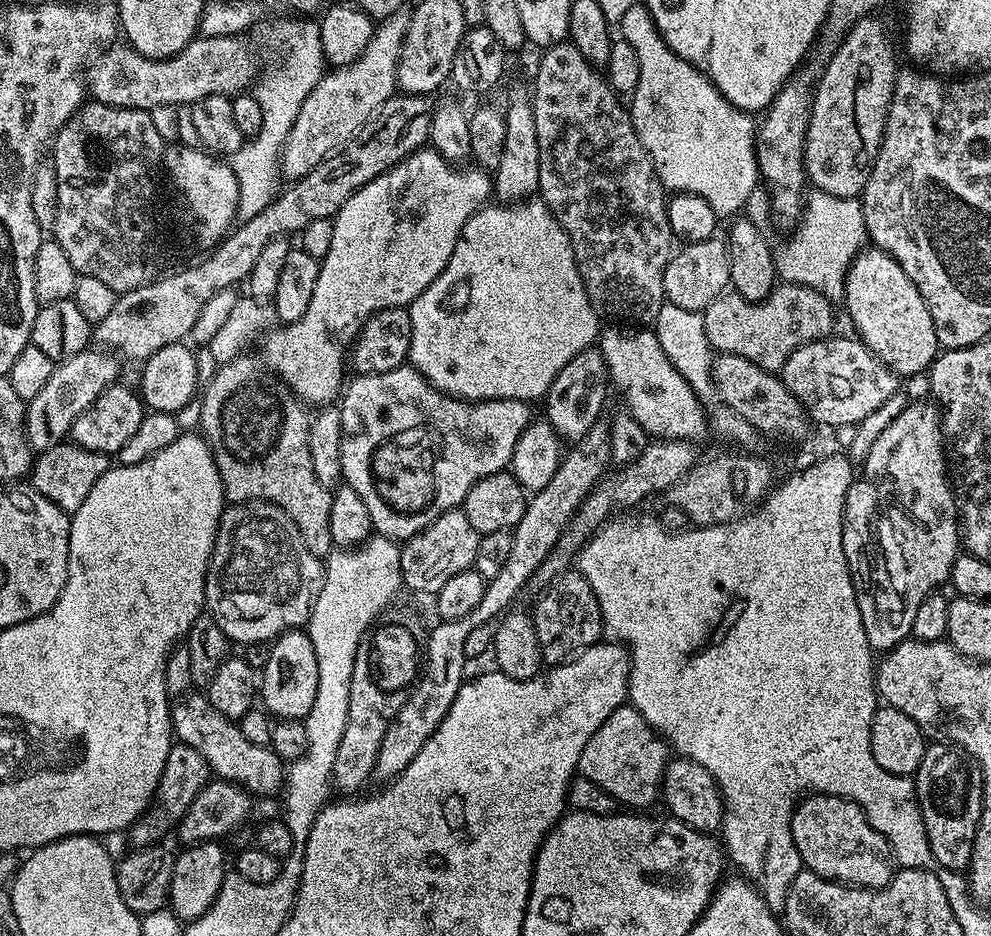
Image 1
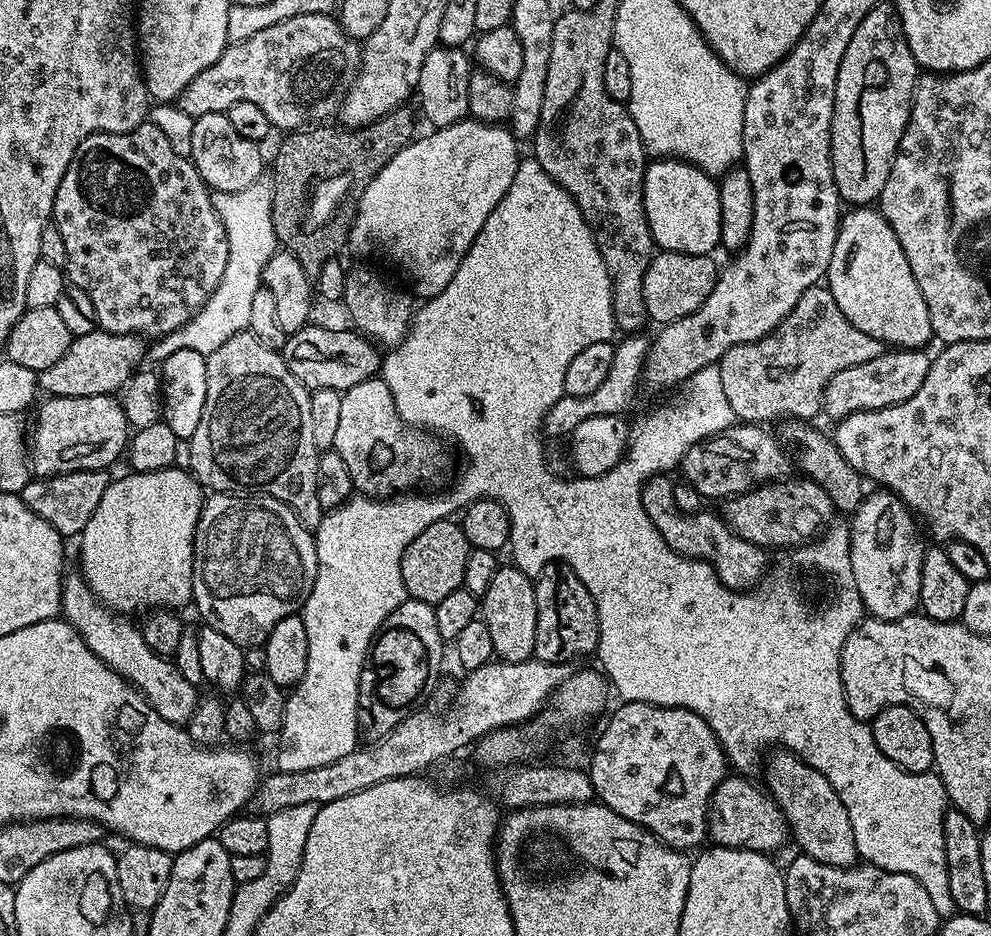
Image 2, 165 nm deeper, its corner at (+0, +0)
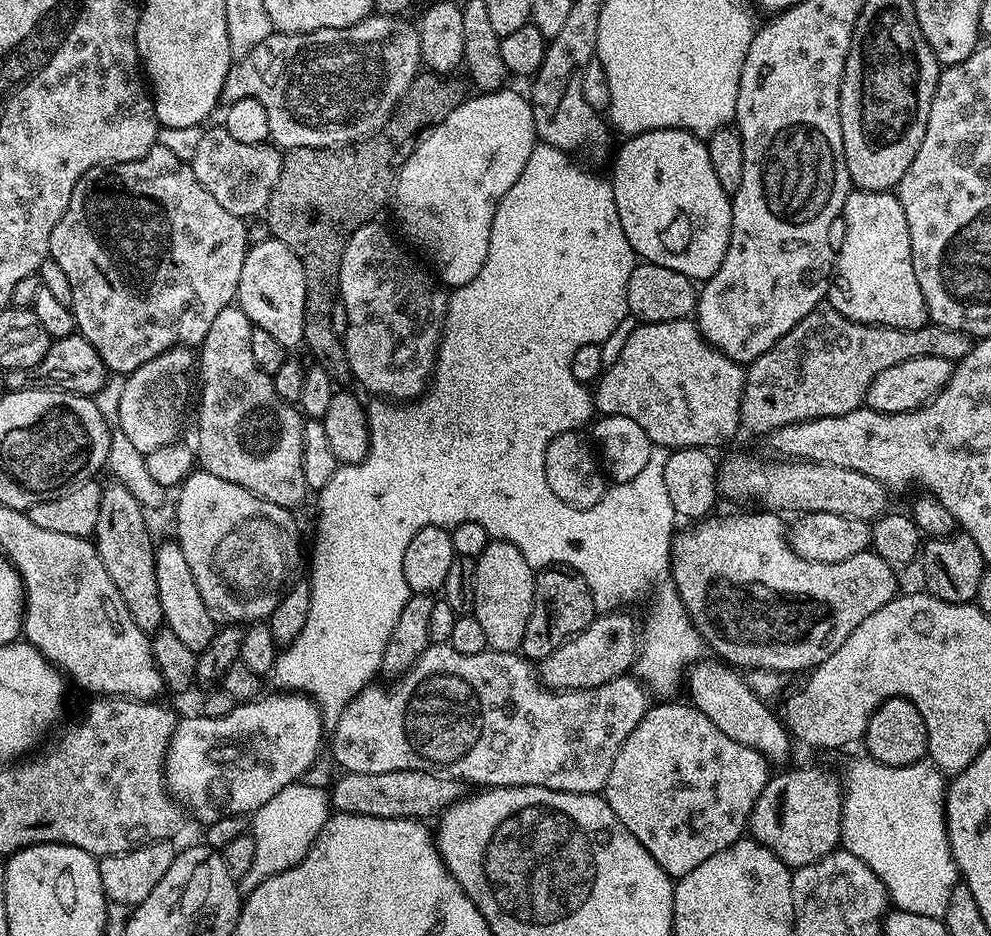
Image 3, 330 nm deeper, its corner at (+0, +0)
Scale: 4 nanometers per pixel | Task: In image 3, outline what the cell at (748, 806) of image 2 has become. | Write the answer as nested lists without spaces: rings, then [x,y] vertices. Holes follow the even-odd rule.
[[[800,768],[777,776],[775,773],[752,806],[747,831],[751,839],[766,846],[789,869],[795,870],[837,851],[841,803],[842,788],[837,777],[835,780],[820,768]]]

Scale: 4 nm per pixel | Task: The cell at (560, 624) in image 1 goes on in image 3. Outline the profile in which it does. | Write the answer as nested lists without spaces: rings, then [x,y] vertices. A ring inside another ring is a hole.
[[[553,566],[537,571],[534,606],[519,651],[529,662],[545,660],[547,656],[554,654],[554,650],[558,650],[558,646],[586,630],[586,626],[590,626],[590,622],[596,619],[597,615],[596,602],[586,582],[573,568]]]

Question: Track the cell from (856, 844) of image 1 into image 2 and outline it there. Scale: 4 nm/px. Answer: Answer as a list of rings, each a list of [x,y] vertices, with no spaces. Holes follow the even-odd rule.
[[[776,750],[772,757],[765,759],[762,764],[764,768],[764,780],[768,783],[767,791],[775,800],[780,813],[786,818],[791,839],[803,855],[814,858],[826,866],[838,866],[839,868],[851,868],[857,863],[858,853],[854,842],[854,830],[850,826],[850,814],[846,814],[846,806],[842,806],[842,798],[834,794],[834,786],[814,770],[814,766],[804,763],[794,753],[787,750]]]

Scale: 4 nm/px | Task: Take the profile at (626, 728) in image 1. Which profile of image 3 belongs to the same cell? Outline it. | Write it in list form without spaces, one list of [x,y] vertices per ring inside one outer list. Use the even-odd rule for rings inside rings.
[[[691,703],[660,704],[657,708],[656,705],[649,707],[626,742],[622,742],[602,795],[610,810],[618,814],[622,826],[646,846],[654,862],[658,862],[668,876],[679,878],[745,835],[752,806],[769,782],[768,768],[769,761],[761,752],[734,742],[734,738],[726,738],[726,734]]]

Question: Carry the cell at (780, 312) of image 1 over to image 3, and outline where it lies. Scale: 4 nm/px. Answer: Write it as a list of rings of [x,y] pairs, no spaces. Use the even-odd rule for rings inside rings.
[[[831,306],[815,308],[810,314],[806,314],[806,318],[802,318],[802,322],[795,324],[773,348],[766,350],[757,360],[747,365],[744,393],[740,399],[741,425],[752,432],[771,434],[788,424],[850,414],[864,404],[870,382],[874,382],[874,378],[889,366],[898,366],[898,362],[923,356],[959,362],[964,359],[969,347],[970,340],[965,333],[940,328],[931,322],[923,328],[882,328],[879,324],[859,324],[857,320],[848,320]]]

